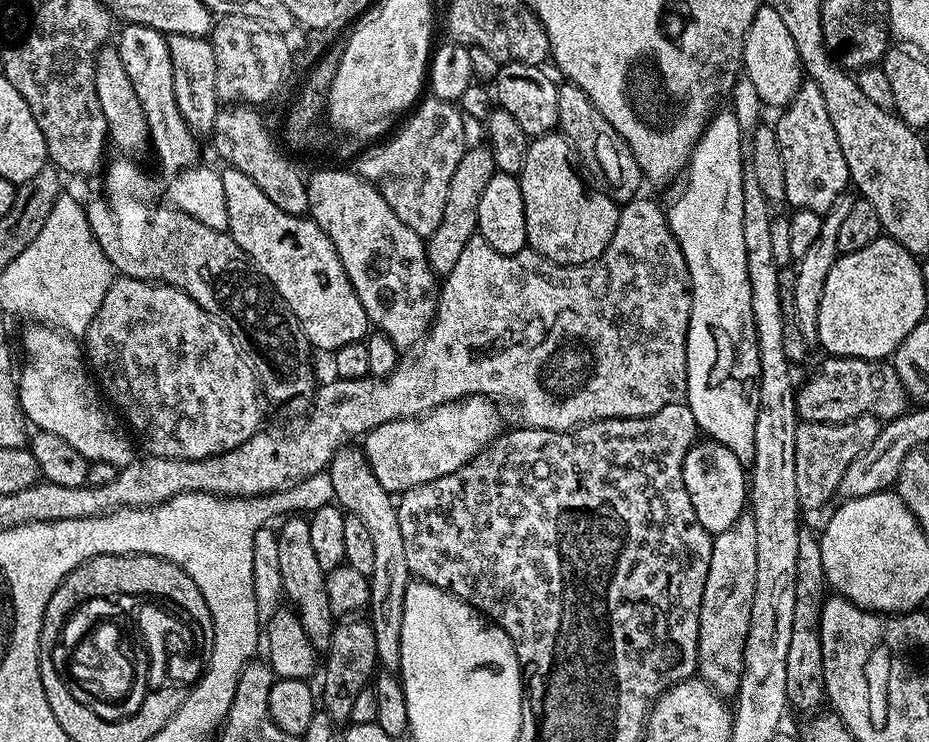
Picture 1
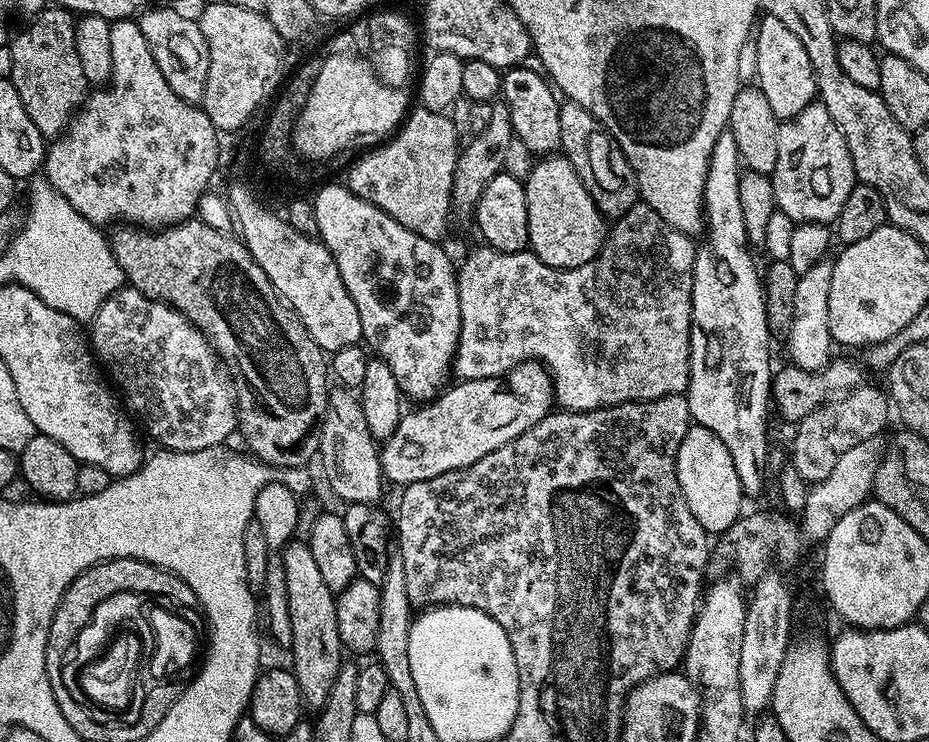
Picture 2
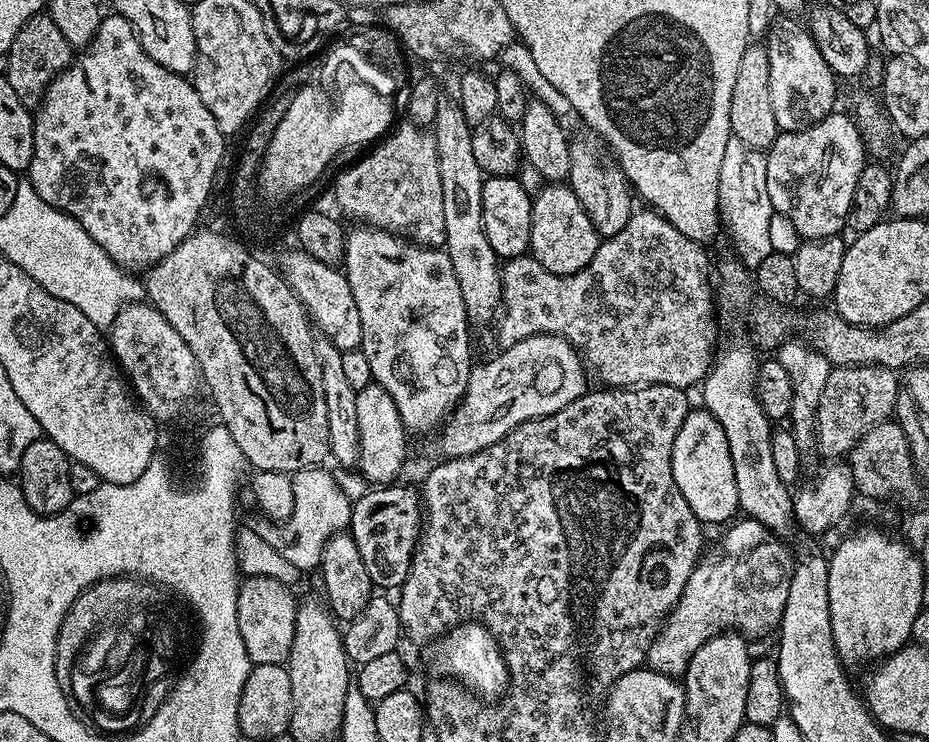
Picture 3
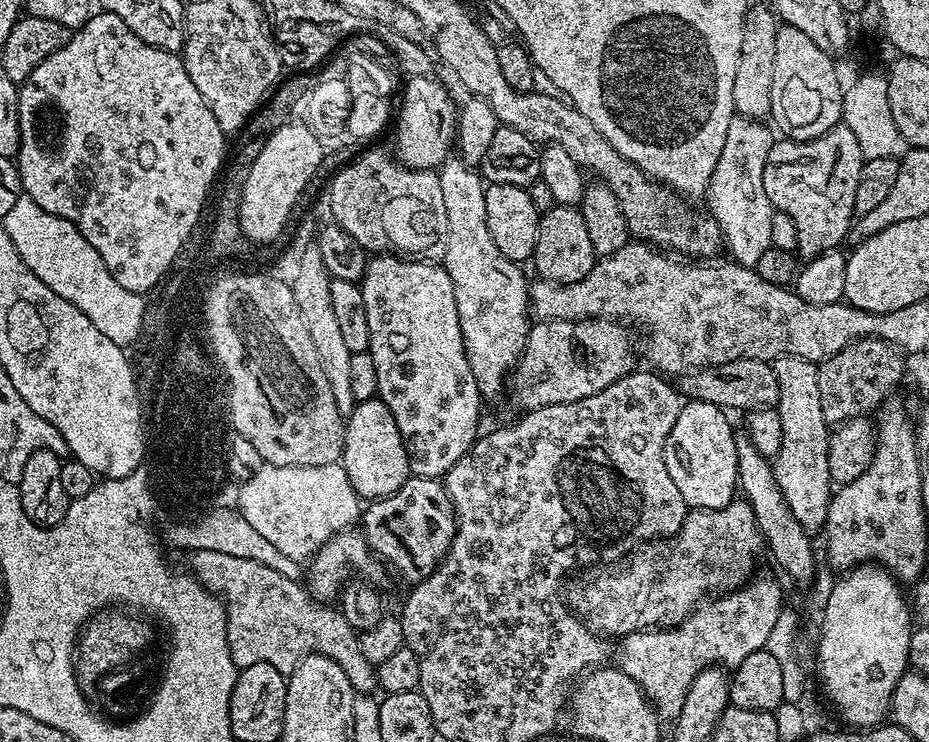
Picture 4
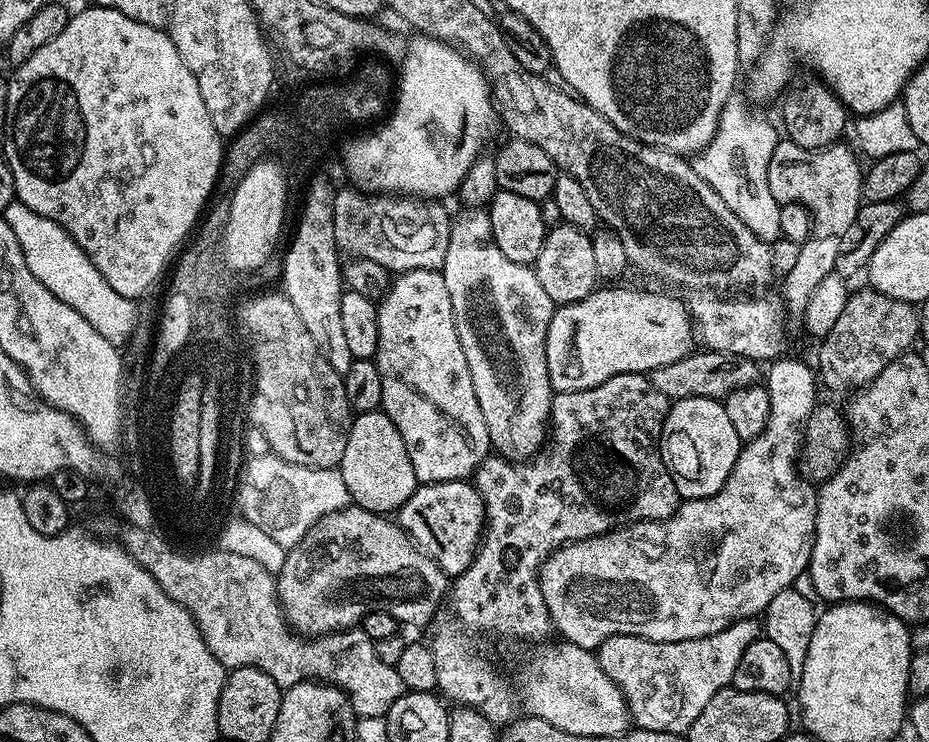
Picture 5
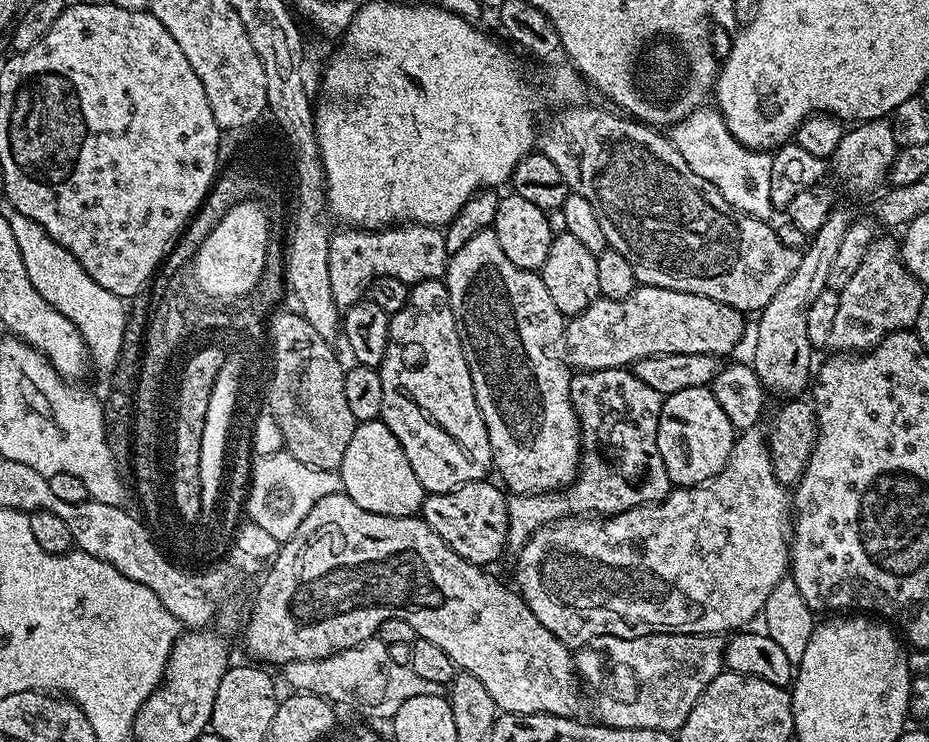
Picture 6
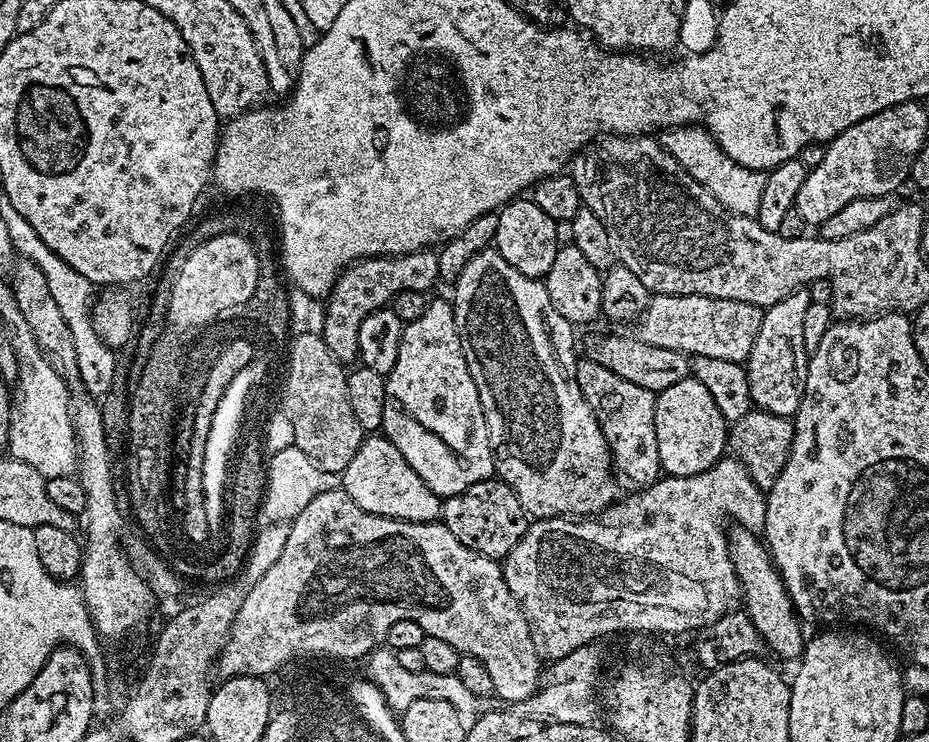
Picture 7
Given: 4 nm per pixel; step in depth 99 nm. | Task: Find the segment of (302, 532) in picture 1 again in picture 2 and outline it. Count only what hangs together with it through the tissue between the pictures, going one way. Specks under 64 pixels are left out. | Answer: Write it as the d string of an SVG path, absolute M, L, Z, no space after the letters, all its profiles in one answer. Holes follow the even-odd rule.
M293 538L283 547L286 566L286 587L289 595L290 621L293 623L291 671L296 674L300 695L309 709L323 708L334 680L342 663L342 645L336 621L336 596L326 586L318 565L314 563L314 554L303 539Z

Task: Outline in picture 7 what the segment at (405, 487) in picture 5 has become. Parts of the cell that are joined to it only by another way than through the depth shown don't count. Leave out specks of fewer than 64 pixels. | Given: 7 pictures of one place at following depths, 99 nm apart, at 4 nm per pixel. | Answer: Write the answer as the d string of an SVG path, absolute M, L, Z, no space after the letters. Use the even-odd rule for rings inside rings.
M383 434L369 435L360 443L358 454L350 458L350 466L342 474L342 487L362 510L375 516L385 516L395 520L409 520L419 524L431 524L439 521L442 516L441 497L435 496L418 478L416 471L398 454L398 450Z

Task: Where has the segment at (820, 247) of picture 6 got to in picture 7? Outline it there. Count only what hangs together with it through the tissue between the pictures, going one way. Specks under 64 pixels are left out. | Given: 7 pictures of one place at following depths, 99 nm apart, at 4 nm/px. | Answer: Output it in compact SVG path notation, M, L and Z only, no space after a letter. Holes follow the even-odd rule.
M801 290L763 309L762 326L758 338L754 338L754 350L750 350L746 361L752 402L761 412L792 418L802 402L810 355L806 342L802 342L802 321L809 303L807 291Z

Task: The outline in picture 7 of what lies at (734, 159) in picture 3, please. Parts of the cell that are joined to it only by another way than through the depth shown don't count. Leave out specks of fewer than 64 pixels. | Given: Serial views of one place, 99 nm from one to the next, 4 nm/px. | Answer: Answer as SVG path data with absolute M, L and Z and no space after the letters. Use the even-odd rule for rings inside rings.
M680 124L676 128L666 128L659 133L658 139L660 145L676 159L678 166L682 166L694 182L702 182L702 186L706 186L706 190L710 190L710 194L714 194L726 210L739 216L755 217L766 186L764 172L738 166L738 162L734 162L734 158L730 158L730 154L726 154L726 150L722 150L722 146L718 146L718 142L702 126Z

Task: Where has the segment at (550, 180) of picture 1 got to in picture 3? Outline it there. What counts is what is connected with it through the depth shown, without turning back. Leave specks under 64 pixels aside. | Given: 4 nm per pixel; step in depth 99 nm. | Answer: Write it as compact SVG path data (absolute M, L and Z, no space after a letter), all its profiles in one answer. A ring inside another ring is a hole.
M548 182L540 193L532 196L532 221L530 222L530 255L546 270L559 276L569 276L582 270L594 258L602 237L590 226L582 202L574 190L564 182Z

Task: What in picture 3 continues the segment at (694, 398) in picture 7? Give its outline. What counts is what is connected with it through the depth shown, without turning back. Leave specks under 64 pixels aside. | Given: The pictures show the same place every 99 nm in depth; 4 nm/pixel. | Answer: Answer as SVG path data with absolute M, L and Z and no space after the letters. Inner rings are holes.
M707 410L699 411L689 411L688 417L682 422L682 430L678 430L678 438L674 438L672 451L674 482L678 482L682 498L690 502L690 510L694 510L701 525L724 523L727 525L737 515L740 507L738 482L734 482L734 462L730 462L726 430L722 430L718 418L714 418Z

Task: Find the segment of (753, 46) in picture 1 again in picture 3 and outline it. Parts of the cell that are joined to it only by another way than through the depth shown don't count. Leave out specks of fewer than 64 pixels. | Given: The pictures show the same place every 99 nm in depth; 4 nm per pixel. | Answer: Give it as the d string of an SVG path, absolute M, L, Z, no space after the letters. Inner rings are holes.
M773 19L764 40L767 57L770 58L770 98L773 103L774 118L777 129L785 132L796 132L799 129L808 128L812 124L817 124L822 118L828 116L837 105L835 104L837 77L833 75L826 65L826 60L822 58L811 31L805 25L803 28L802 25L795 24L792 20L795 19Z

